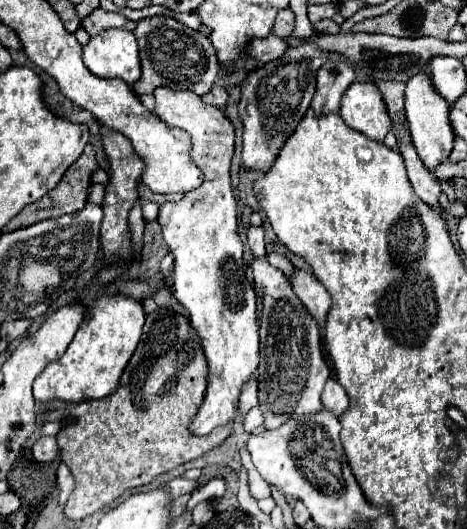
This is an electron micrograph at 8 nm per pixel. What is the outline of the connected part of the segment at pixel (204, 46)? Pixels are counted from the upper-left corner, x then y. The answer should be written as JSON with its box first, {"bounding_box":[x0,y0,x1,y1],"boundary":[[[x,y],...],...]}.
{"bounding_box":[133,16,219,96],"boundary":[[[153,16],[139,20],[133,34],[139,44],[139,56],[143,68],[139,82],[135,82],[133,86],[137,94],[151,94],[153,88],[157,86],[169,86],[179,90],[191,90],[203,96],[215,84],[219,72],[219,60],[211,40],[203,32],[191,30],[173,18]]]}

